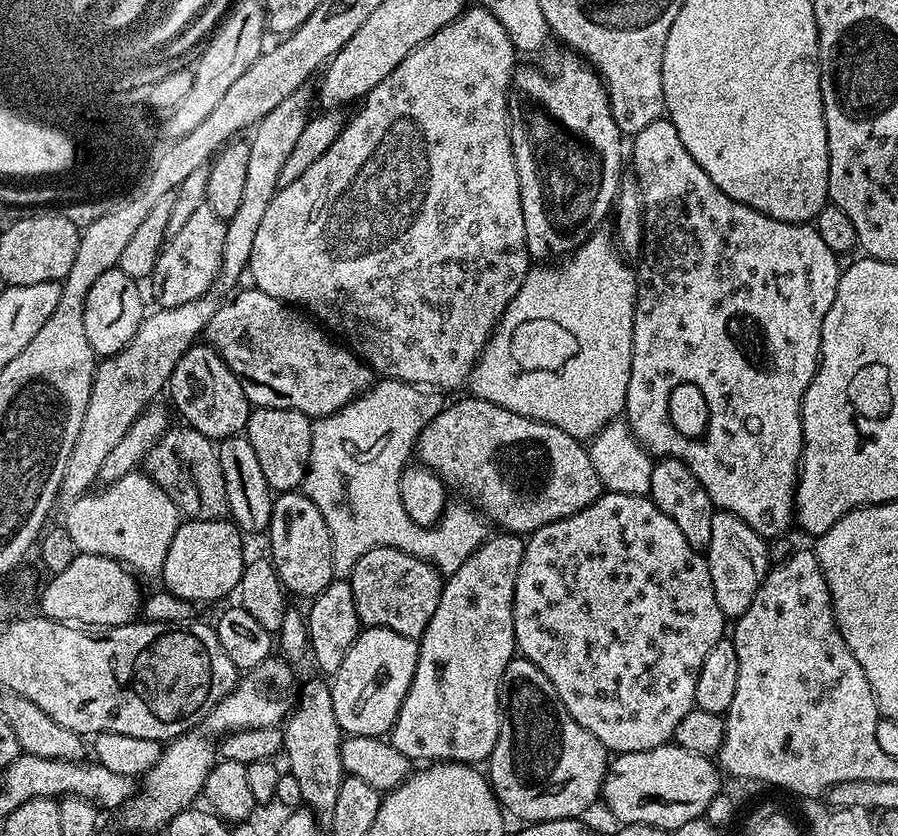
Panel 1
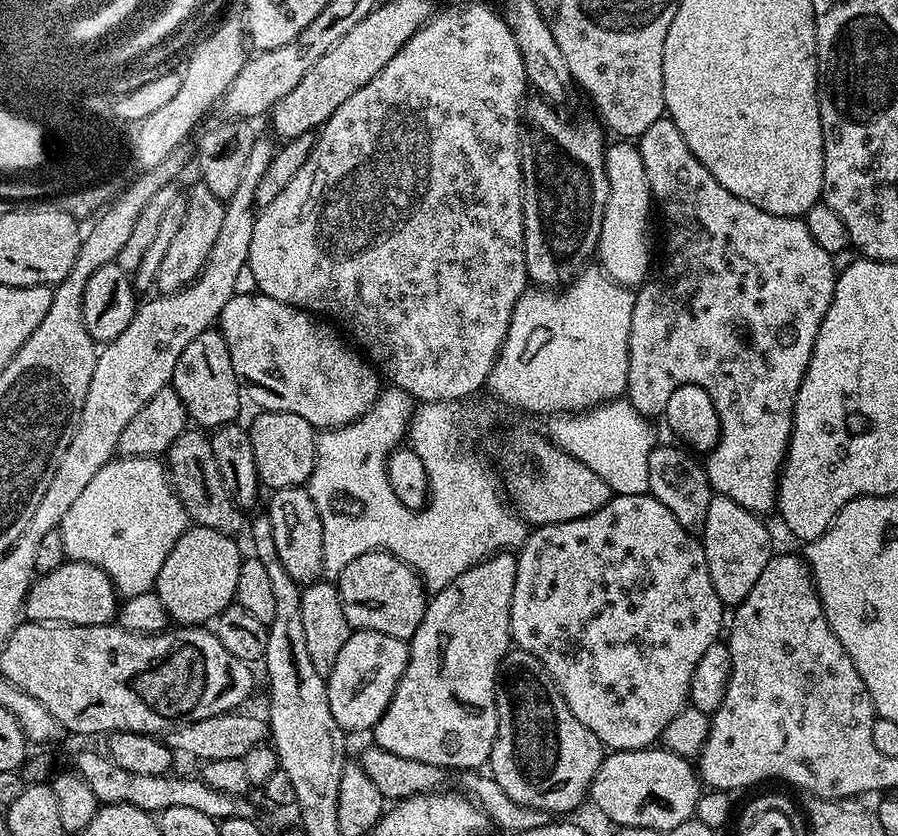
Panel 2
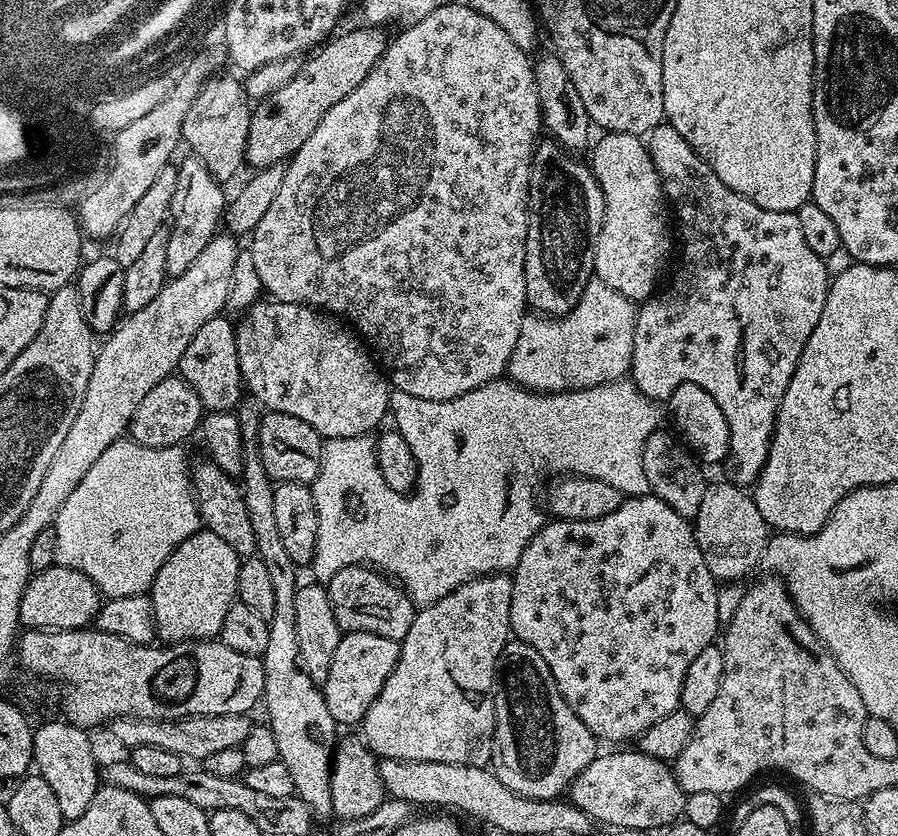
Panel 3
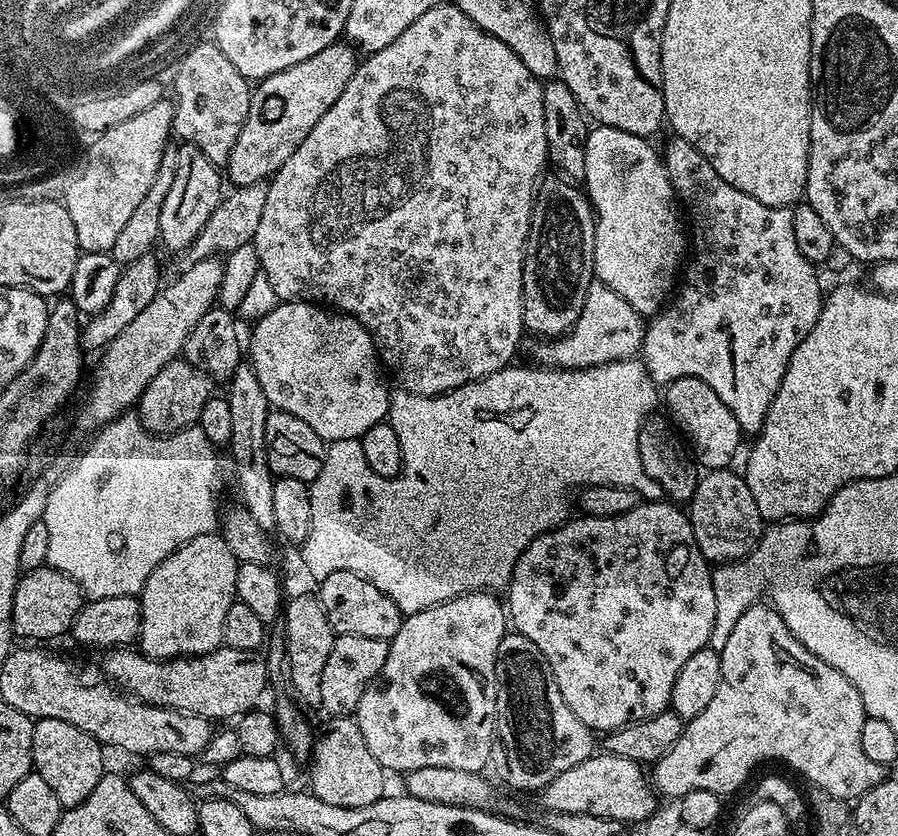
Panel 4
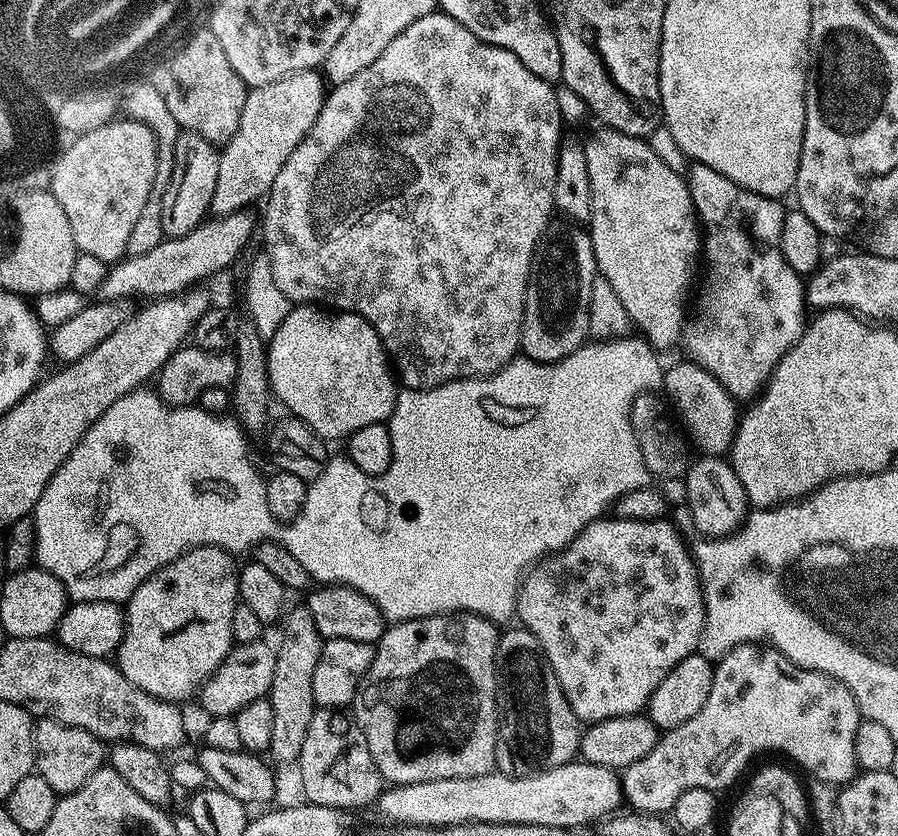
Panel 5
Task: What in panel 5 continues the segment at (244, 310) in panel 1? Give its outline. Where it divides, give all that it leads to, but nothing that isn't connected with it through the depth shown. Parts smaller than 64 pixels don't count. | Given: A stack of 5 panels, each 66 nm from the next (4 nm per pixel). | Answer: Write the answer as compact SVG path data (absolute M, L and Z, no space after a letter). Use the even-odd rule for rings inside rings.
M301 304L289 307L281 324L267 341L268 377L273 397L288 407L287 411L310 426L325 442L343 441L362 426L382 424L391 416L396 405L398 380L390 367L374 326L353 312L325 310L320 306Z

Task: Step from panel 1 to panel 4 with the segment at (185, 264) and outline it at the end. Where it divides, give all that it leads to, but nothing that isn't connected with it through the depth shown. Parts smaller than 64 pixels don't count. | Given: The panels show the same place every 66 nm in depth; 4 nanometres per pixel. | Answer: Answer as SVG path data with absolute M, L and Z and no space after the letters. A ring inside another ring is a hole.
M181 143L176 148L174 183L166 194L166 202L162 202L161 245L165 244L172 252L187 253L188 247L194 242L194 238L198 238L198 234L202 234L202 226L206 226L210 214L214 214L221 202L220 176L222 180L221 169L210 162L210 158L206 158L206 154L198 150L198 146Z

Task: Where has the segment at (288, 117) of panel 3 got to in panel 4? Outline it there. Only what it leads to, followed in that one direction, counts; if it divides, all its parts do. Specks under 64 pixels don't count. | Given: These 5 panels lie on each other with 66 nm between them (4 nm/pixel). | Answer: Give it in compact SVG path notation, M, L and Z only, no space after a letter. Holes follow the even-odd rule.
M337 42L326 46L326 50L318 50L314 58L298 62L298 66L290 66L259 81L252 90L250 114L246 114L246 122L242 122L242 134L238 134L234 150L230 150L227 179L229 176L231 183L241 188L265 183L275 176L286 158L306 142L306 134L318 126L322 114L338 102L338 94L346 90L346 82L350 82L356 72L357 63L357 49L347 42Z

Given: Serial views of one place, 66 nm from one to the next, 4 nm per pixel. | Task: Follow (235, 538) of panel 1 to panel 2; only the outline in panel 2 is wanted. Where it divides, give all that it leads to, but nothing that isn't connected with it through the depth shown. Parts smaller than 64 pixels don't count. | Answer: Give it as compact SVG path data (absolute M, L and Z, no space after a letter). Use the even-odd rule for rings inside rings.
M190 526L180 535L178 542L174 542L174 550L170 550L166 562L162 562L162 570L158 570L154 589L162 606L168 611L169 621L180 626L204 626L215 621L220 612L226 610L229 604L235 601L238 570L242 559L242 553L236 542L233 537L222 534L218 530L195 526Z

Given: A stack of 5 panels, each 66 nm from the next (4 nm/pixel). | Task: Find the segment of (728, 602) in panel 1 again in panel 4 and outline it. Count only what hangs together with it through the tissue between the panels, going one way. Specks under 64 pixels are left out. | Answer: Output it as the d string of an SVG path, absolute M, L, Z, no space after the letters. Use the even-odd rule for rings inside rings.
M731 467L705 471L698 482L694 498L686 508L698 550L702 550L704 557L716 566L731 565L733 560L743 560L754 552L766 527L766 521L758 514L754 494L750 494L750 486L746 486L739 471L732 471Z

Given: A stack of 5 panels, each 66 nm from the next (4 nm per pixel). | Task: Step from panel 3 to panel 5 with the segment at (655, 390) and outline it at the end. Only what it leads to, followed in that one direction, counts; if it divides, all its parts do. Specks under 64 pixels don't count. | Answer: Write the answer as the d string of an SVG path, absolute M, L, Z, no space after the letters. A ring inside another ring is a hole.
M689 163L686 168L686 179L688 181L692 205L696 211L696 219L702 225L702 268L704 264L704 277L700 280L700 293L696 296L696 309L693 312L691 309L690 312L690 318L692 314L692 321L689 322L688 320L682 328L682 343L684 342L684 352L688 355L685 357L691 363L706 369L710 374L714 374L714 378L718 378L721 386L737 401L743 402L743 400L748 399L748 401L751 401L767 385L768 379L772 377L772 371L776 369L780 359L796 345L798 338L802 338L806 327L806 319L804 320L806 284L802 279L801 273L794 271L790 266L790 262L787 261L787 258L784 257L780 249L786 208L785 205L780 205L783 203L779 199L771 196L763 196L762 194L754 194L750 190L746 190L742 186L730 182L730 178L718 174L718 170L710 170L710 166L706 166L705 164Z

